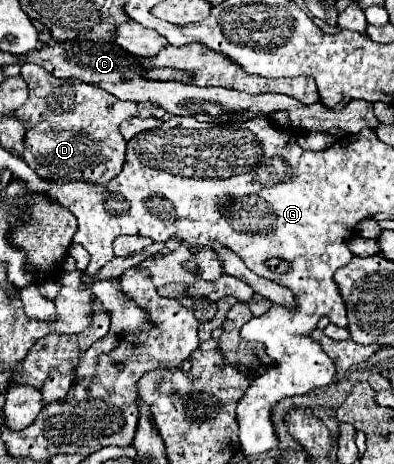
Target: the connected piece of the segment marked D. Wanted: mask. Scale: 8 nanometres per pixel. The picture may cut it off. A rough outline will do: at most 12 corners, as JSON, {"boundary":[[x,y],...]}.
{"boundary":[[23,64],[25,162],[109,182],[137,112],[99,86]]}

